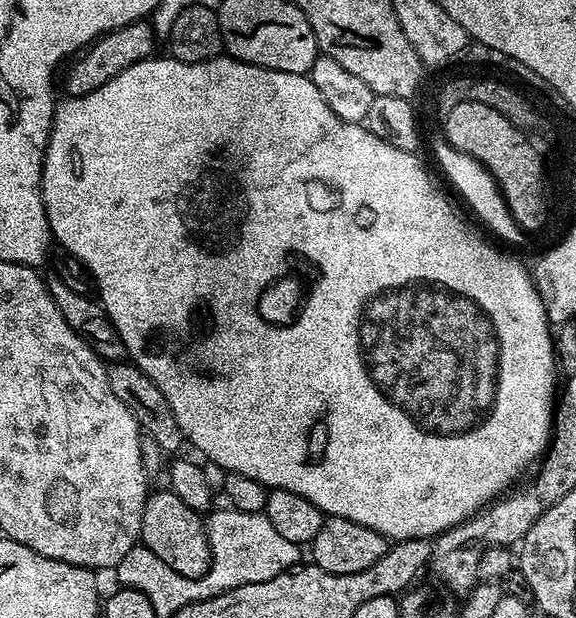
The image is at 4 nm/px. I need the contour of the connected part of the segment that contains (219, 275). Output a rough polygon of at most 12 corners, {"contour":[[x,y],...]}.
{"contour":[[307,75],[57,103],[183,439],[388,540],[546,453],[531,271]]}

